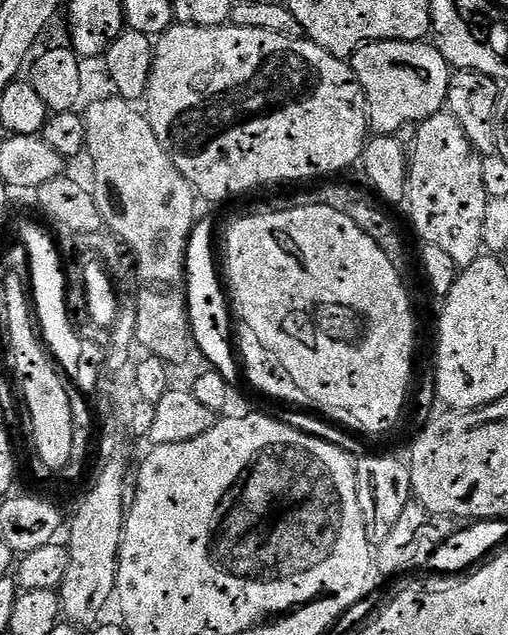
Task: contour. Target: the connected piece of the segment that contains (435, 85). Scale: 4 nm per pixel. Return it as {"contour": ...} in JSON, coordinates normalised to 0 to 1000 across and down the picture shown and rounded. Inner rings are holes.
{"contour":[[[728,65],[695,83],[689,91],[693,110],[717,145],[724,164],[724,194],[740,213],[780,213],[801,197],[825,198],[827,192],[876,170],[882,156],[886,104],[882,94],[860,80],[856,69],[831,65]]]}

